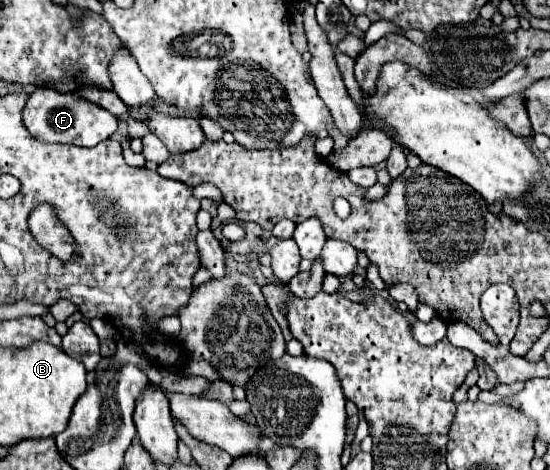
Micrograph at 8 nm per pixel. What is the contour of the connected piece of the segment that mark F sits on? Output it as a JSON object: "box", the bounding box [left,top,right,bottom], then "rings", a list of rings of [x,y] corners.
{"box":[22,88,118,146],"rings":[[[36,88],[28,98],[28,104],[22,112],[24,126],[28,132],[42,142],[62,142],[62,144],[78,144],[78,146],[96,146],[102,140],[108,140],[118,126],[116,116],[108,110],[92,104],[78,94],[58,94],[52,88]]]}

